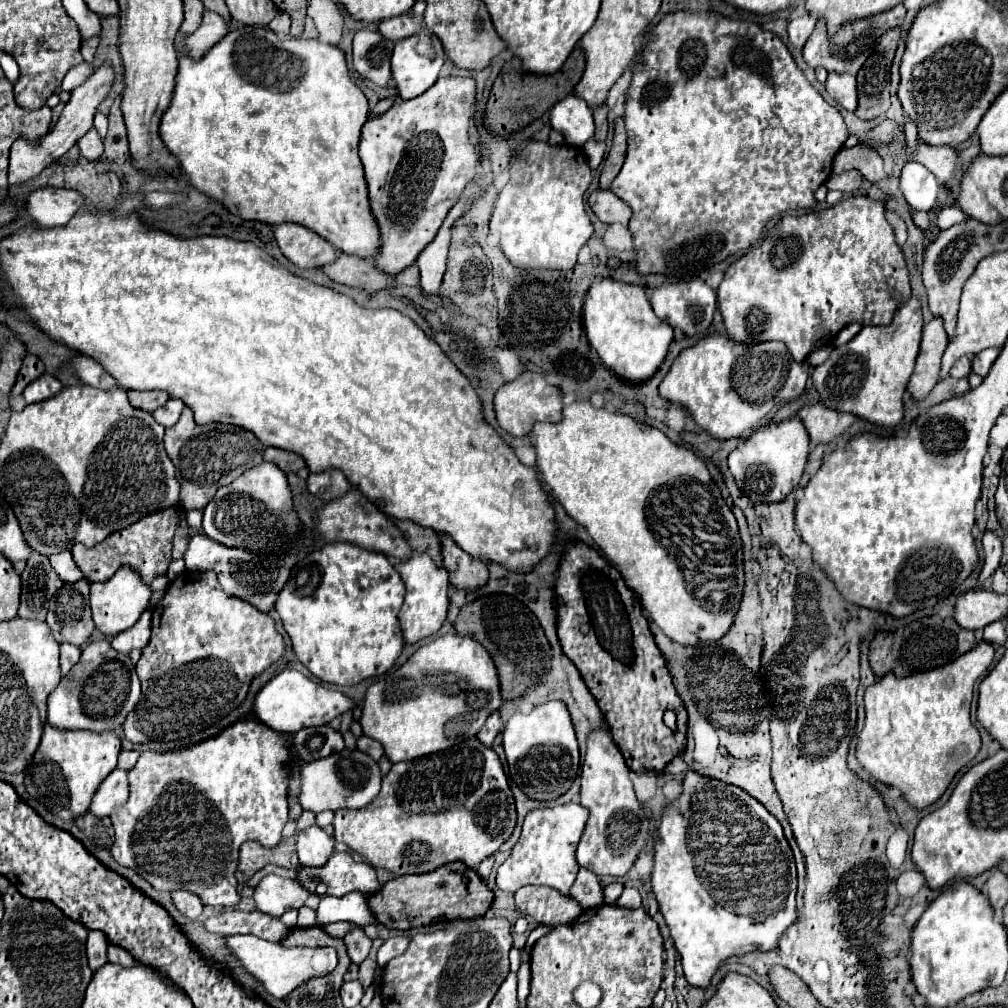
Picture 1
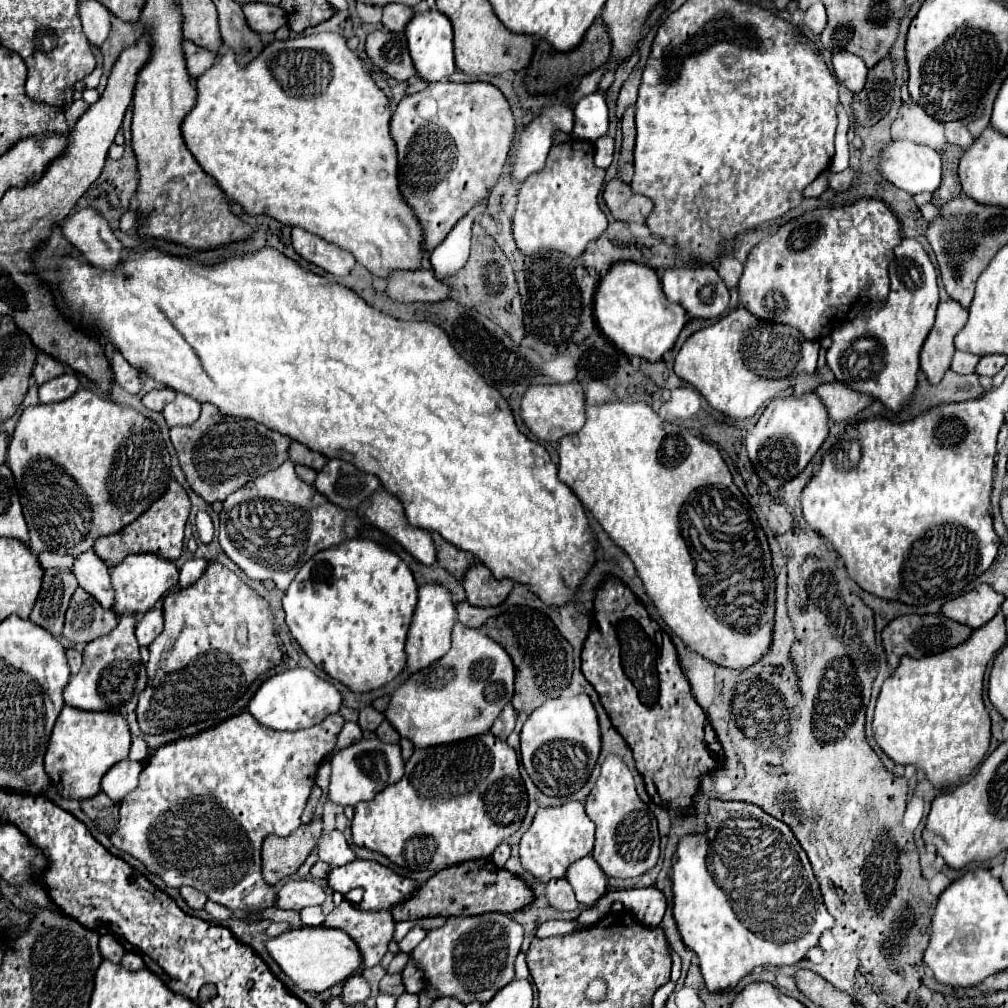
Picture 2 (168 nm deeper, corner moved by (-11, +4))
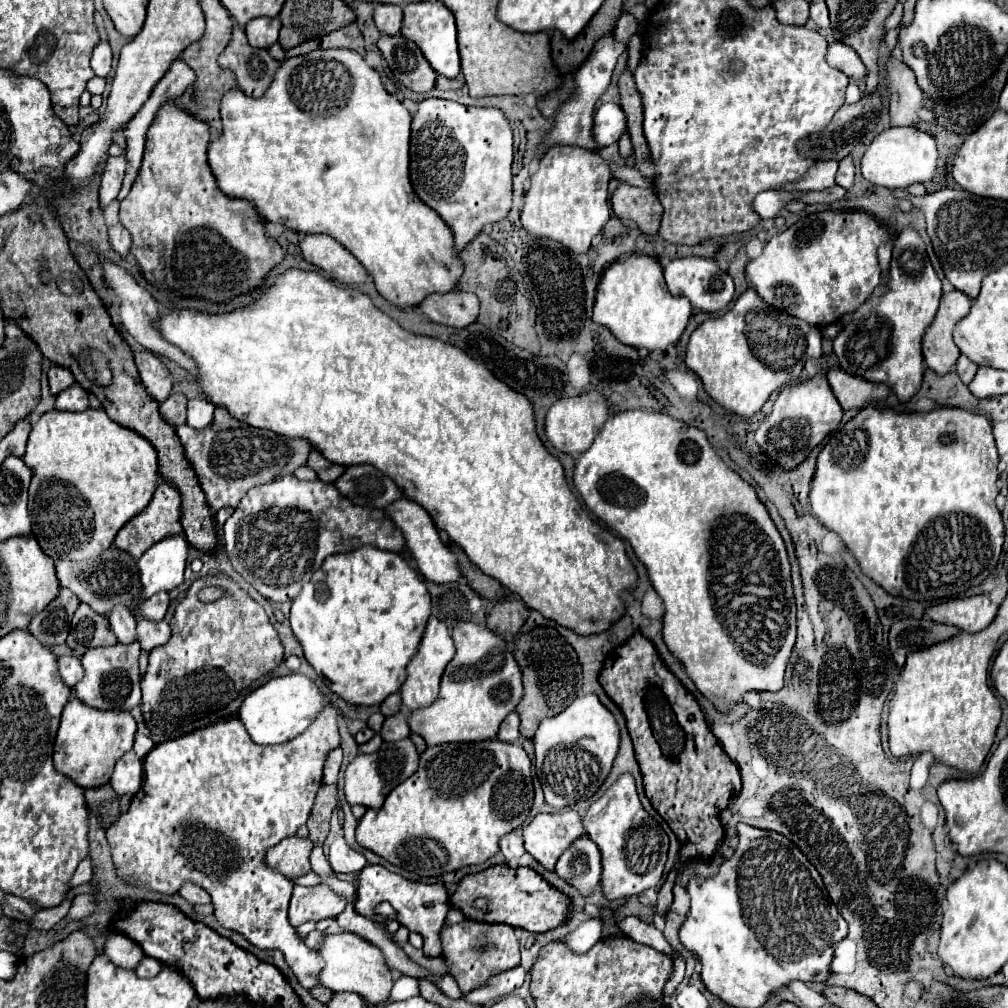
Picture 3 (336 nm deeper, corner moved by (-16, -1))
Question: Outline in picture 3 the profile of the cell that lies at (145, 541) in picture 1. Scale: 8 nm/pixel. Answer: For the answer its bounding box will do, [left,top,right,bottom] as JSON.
[114,482,182,560]

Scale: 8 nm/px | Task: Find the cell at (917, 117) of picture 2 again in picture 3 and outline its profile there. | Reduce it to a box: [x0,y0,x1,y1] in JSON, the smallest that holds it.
[886,56,922,126]

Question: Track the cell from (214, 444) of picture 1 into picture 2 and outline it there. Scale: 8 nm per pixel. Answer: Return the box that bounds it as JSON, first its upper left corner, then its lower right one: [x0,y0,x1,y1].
[171,403,289,503]

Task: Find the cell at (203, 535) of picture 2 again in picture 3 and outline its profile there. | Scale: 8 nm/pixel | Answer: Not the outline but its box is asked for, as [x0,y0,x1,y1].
[140,574,284,738]

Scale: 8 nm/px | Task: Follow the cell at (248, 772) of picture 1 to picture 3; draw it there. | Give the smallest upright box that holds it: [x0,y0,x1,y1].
[106,706,340,990]

